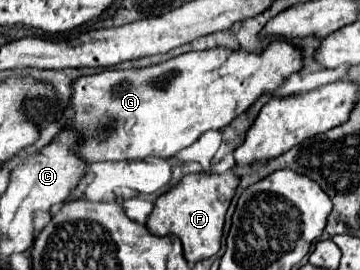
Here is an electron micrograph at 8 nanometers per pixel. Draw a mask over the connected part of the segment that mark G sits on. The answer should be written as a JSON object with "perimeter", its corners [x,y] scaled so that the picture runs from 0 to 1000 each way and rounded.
{"perimeter":[[[753,152],[725,196],[692,196],[692,189],[647,189],[647,181],[625,181],[625,174],[592,174],[575,189],[531,189],[497,211],[481,211],[447,241],[425,241],[425,248],[403,248],[403,256],[347,256],[347,263],[286,263],[269,278],[242,278],[242,285],[219,285],[203,315],[203,359],[197,359],[197,389],[208,396],[208,426],[197,433],[192,463],[203,463],[214,485],[225,478],[236,500],[236,522],[225,530],[219,567],[242,589],[242,596],[358,596],[358,589],[414,589],[414,581],[481,581],[492,559],[536,537],[569,485],[581,478],[619,478],[631,470],[653,433],[664,433],[669,419],[681,419],[725,352],[758,344],[769,337],[797,285],[808,285],[808,270],[825,270],[842,256],[842,189],[814,167],[808,152]]]}

